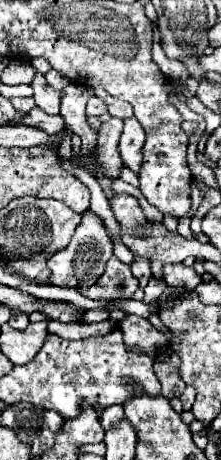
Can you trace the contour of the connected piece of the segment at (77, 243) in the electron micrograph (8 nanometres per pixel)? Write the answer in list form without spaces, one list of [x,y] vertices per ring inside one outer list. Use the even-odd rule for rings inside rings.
[[[85,211],[69,245],[63,251],[57,251],[47,261],[47,267],[51,269],[51,283],[59,285],[59,287],[89,287],[103,273],[103,269],[111,257],[113,257],[113,243],[105,231],[101,217],[95,215],[93,211]]]

